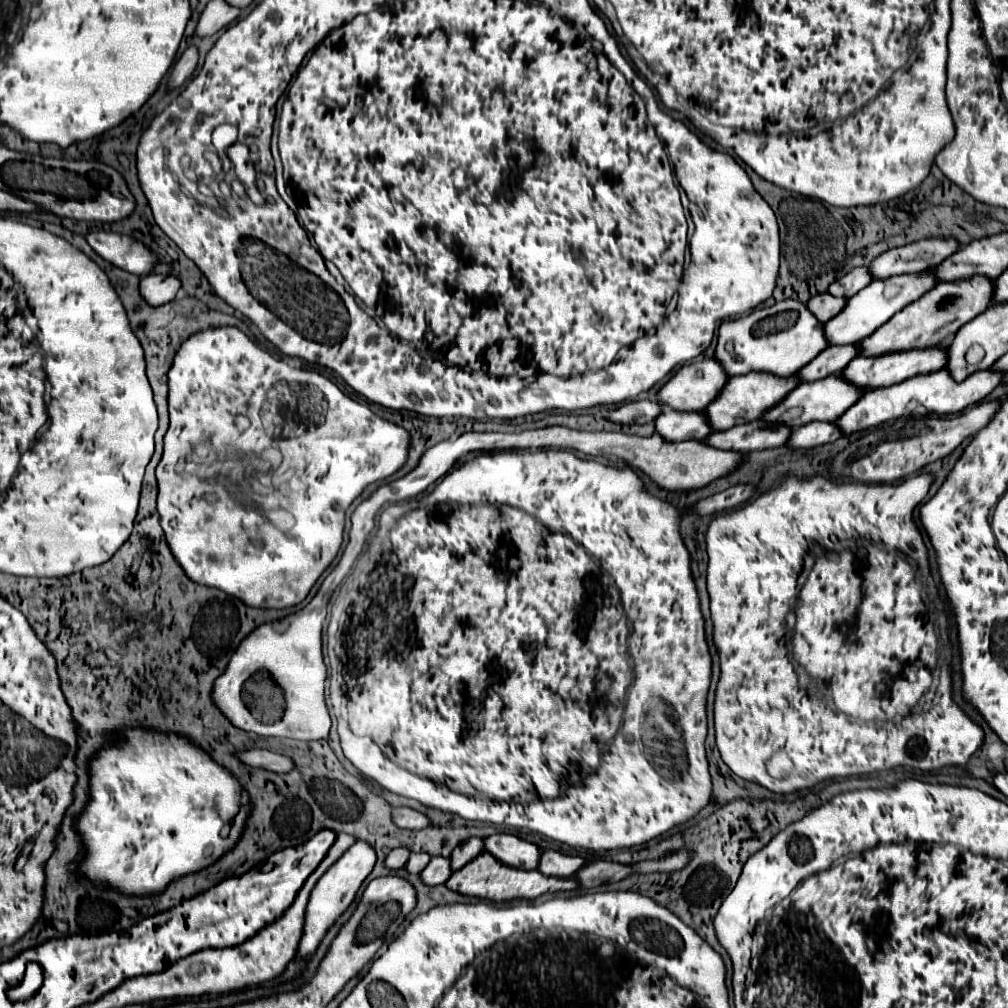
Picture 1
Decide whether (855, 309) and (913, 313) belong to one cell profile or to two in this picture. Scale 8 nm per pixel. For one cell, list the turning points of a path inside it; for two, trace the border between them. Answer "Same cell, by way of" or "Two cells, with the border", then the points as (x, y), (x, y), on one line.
Two cells, with the border (876, 330), (881, 325), (884, 325), (884, 322), (890, 321), (895, 313), (899, 313), (901, 309), (904, 309), (904, 306), (923, 296)

